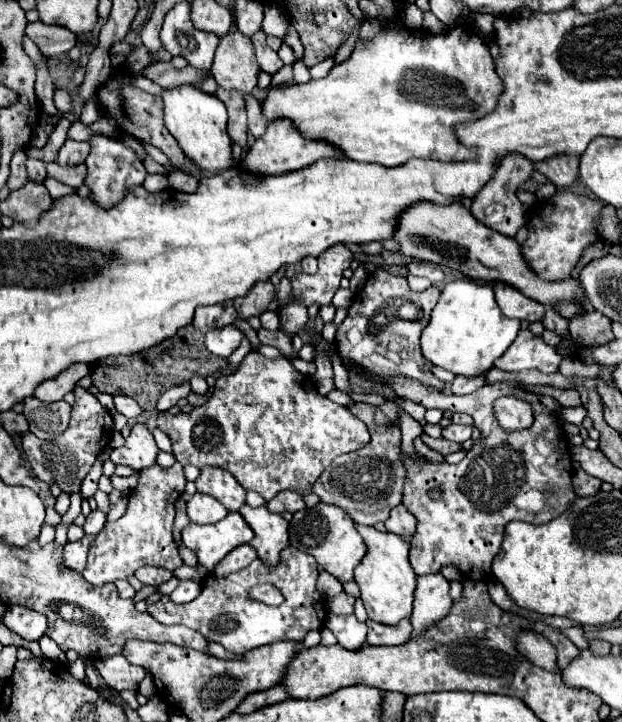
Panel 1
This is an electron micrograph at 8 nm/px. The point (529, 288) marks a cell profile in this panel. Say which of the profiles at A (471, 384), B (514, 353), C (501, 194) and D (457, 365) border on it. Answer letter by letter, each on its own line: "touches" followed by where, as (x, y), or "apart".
A: apart
B: apart
C: touches (489, 227)
D: touches (478, 281)

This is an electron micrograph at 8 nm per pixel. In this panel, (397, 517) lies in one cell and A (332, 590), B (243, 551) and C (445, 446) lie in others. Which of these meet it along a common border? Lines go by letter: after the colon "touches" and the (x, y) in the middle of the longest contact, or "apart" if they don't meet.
A: apart
B: apart
C: apart

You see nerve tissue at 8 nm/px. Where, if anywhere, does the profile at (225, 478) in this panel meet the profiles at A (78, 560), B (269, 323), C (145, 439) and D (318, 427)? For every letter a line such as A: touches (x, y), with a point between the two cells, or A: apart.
A: apart
B: apart
C: apart
D: touches (226, 471)

